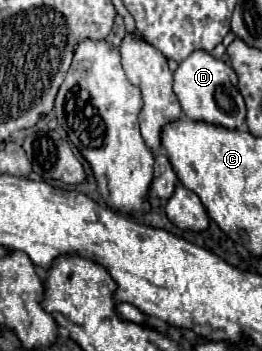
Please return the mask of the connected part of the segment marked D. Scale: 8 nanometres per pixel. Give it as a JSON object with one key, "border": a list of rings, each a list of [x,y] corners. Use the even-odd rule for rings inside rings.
{"border":[[[194,51],[174,71],[174,93],[184,115],[192,121],[206,121],[228,129],[238,129],[246,121],[246,107],[236,85],[238,77],[234,69],[208,51]]]}

